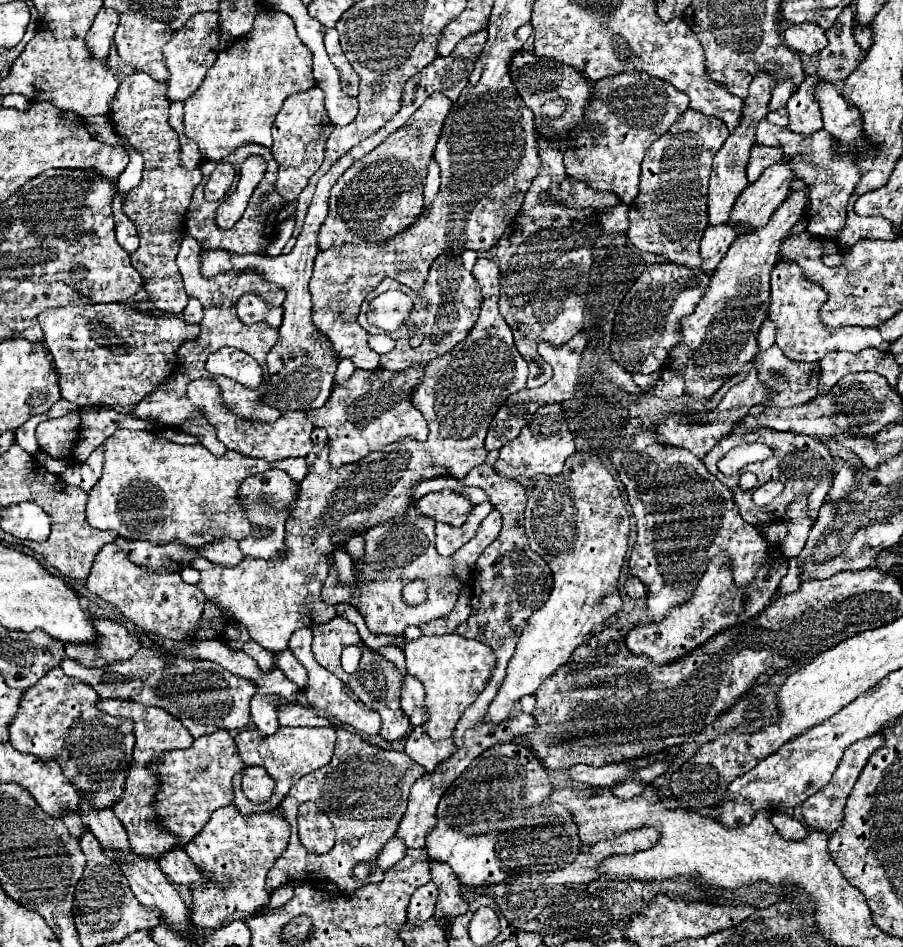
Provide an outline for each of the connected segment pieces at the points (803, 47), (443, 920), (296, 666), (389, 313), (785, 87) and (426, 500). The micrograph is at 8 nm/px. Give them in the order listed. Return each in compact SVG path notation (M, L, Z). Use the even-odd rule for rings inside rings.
M794 24L784 30L784 44L796 52L818 54L826 46L826 34L818 24Z
M432 862L430 864L432 882L438 886L438 902L434 906L434 918L448 930L448 924L468 912L468 900L462 896L462 884L456 880L450 866Z
M284 650L284 652L278 652L278 654L276 654L276 666L278 666L292 682L296 682L300 688L306 688L306 680L308 680L306 670L304 670L304 666L294 658L294 654L292 654L290 650Z
M388 290L388 292L376 296L368 304L366 318L370 324L376 324L378 328L382 328L384 334L392 334L394 330L398 330L404 324L404 320L410 316L410 312L412 312L412 298L402 292Z
M788 78L788 80L778 80L778 82L774 84L772 100L770 100L768 108L770 108L770 110L778 110L778 108L786 106L786 102L788 102L788 98L790 98L792 90L794 90L794 84L792 84L792 80L790 80L790 78Z
M440 490L440 492L430 492L414 502L414 506L424 514L434 518L436 522L446 522L452 526L464 524L466 516L472 510L472 504L464 498L454 494L452 490Z

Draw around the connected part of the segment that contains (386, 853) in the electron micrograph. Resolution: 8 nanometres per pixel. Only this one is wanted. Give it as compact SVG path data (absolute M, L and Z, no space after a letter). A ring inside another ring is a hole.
M392 838L392 842L384 844L384 848L380 850L380 856L376 856L376 864L380 864L380 868L388 870L388 868L392 868L392 866L400 860L400 856L404 856L404 854L406 854L404 842L398 840L398 838Z

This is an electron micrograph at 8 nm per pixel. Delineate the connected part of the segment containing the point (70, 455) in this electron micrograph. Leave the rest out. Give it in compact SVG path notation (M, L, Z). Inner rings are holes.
M78 408L60 418L40 422L36 428L38 446L50 456L58 456L58 460L68 460L68 464L76 464L74 448L80 432L80 416L82 410Z

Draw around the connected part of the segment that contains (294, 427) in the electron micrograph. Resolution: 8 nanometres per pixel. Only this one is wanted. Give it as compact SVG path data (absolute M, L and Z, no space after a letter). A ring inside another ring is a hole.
M200 378L190 382L188 400L216 428L218 440L224 442L228 450L236 450L244 456L254 456L254 458L264 458L268 462L274 462L274 460L282 460L290 456L294 458L306 456L314 448L314 442L310 438L314 426L302 410L286 410L274 424L260 424L256 420L240 420L240 416L236 416L228 406L222 404L220 386L216 384L216 380L210 380L210 378Z

